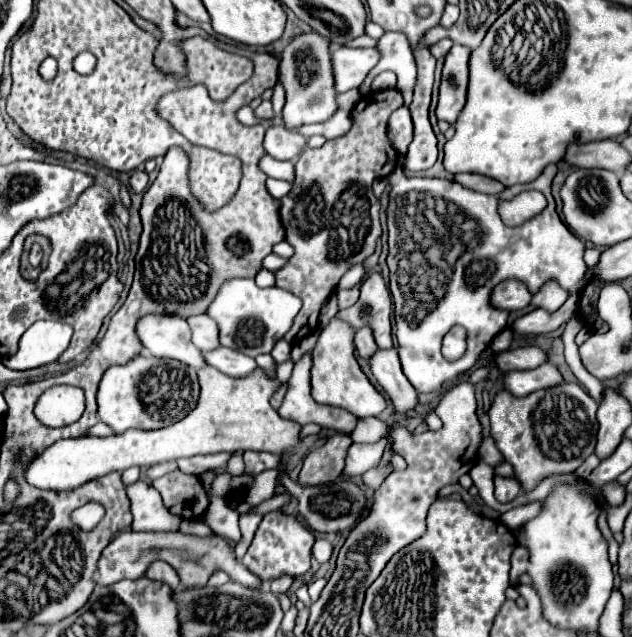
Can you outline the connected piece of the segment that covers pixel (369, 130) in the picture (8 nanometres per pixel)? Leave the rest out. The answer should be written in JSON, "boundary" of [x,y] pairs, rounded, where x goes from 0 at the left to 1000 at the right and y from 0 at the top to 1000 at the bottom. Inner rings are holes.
{"boundary":[[[625,138],[578,148],[559,170],[555,204],[540,217],[514,223],[508,232],[498,232],[498,235],[486,232],[467,257],[464,298],[457,301],[457,308],[451,308],[451,314],[445,314],[445,345],[454,364],[451,377],[467,389],[467,399],[457,405],[457,414],[451,421],[435,427],[438,449],[464,458],[467,465],[479,471],[479,484],[473,487],[467,509],[457,518],[457,527],[451,527],[451,534],[457,534],[460,540],[470,540],[476,531],[498,521],[508,477],[521,468],[521,462],[527,458],[540,433],[549,427],[555,414],[574,411],[593,392],[593,383],[603,370],[603,349],[600,349],[603,320],[590,308],[587,289],[593,279],[612,279],[628,261],[631,242],[612,217],[612,188],[619,176],[634,166],[638,166],[638,151]]]}

